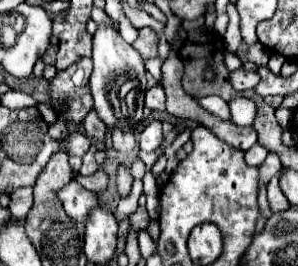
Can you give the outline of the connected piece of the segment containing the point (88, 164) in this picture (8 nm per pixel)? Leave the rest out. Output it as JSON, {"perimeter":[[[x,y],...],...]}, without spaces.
{"perimeter":[[[92,144],[88,152],[83,156],[83,163],[79,174],[83,176],[93,175],[99,168],[99,165],[94,159],[94,155],[97,152],[96,147]]]}

